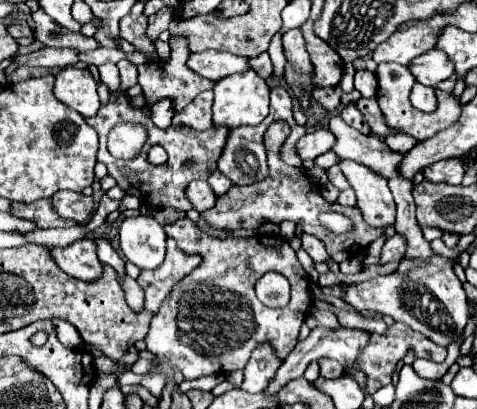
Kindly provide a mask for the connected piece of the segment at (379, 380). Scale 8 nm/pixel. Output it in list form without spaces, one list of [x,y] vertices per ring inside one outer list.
[[[394,323],[392,327],[388,327],[388,333],[386,333],[386,335],[376,335],[376,333],[372,333],[368,347],[362,351],[362,355],[360,355],[360,359],[358,359],[358,361],[360,361],[360,369],[368,375],[368,385],[366,385],[366,387],[368,387],[370,393],[378,391],[380,387],[384,387],[384,385],[388,385],[388,383],[392,381],[392,371],[396,369],[396,363],[398,363],[410,349],[416,353],[416,357],[432,359],[432,361],[436,361],[436,363],[442,363],[442,361],[446,359],[446,349],[444,349],[444,347],[432,343],[428,337],[422,337],[420,333],[414,333],[410,327],[404,327],[402,323]]]

